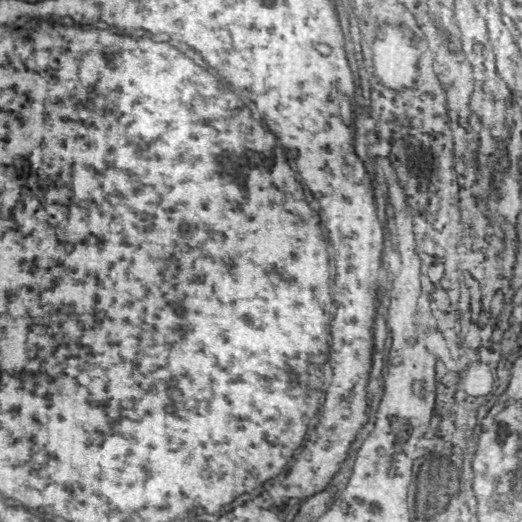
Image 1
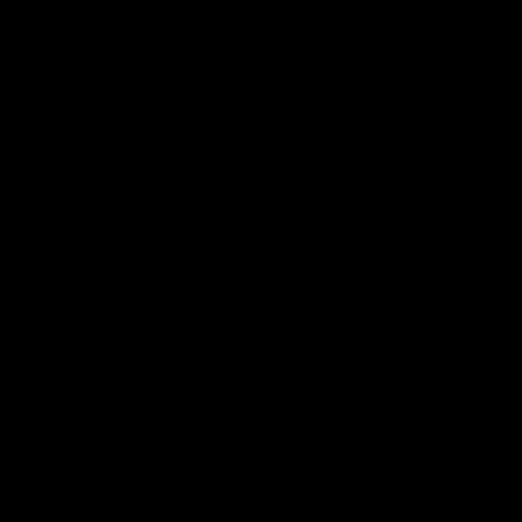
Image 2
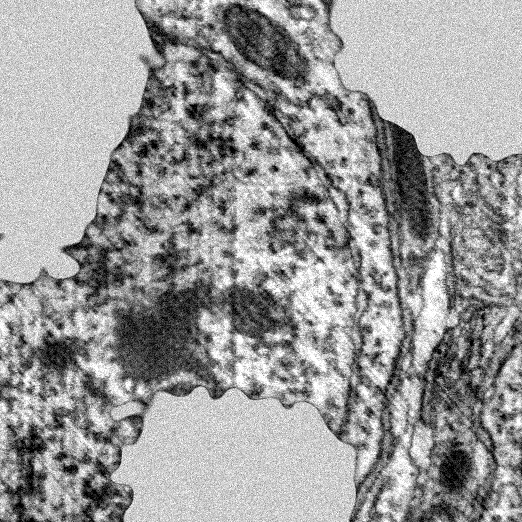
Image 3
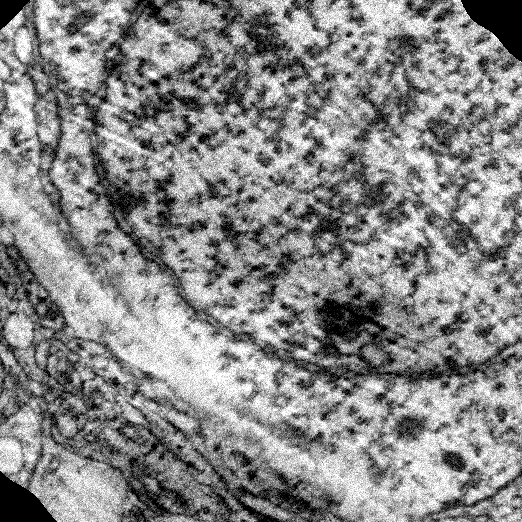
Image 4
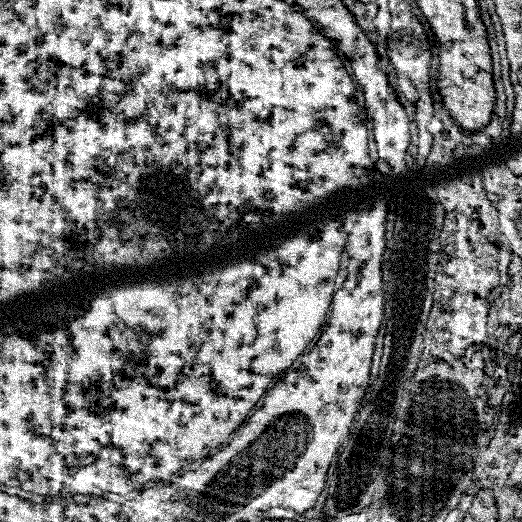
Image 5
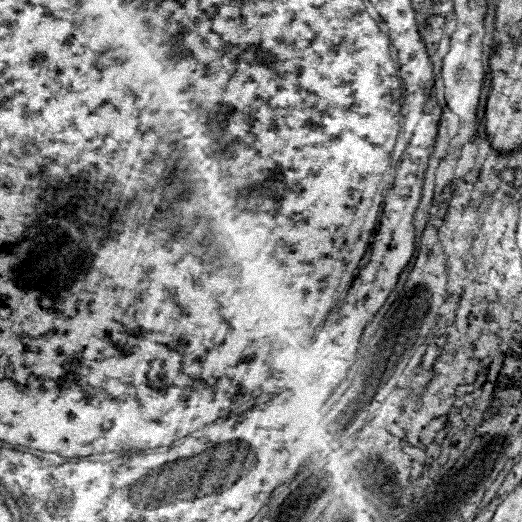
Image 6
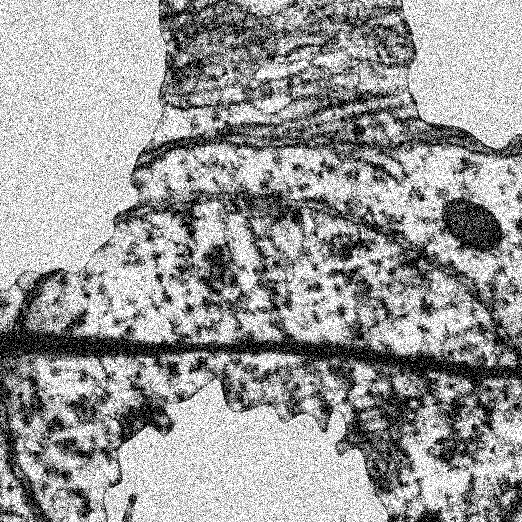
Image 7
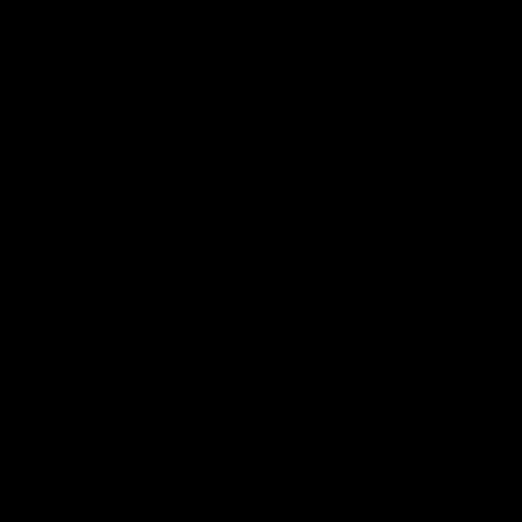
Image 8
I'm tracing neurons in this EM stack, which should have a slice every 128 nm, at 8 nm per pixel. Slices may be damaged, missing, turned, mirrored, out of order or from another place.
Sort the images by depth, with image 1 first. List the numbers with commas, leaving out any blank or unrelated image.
1, 4, 7, 3, 6, 5

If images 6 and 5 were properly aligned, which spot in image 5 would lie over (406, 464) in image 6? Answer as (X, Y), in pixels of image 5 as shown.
(466, 394)

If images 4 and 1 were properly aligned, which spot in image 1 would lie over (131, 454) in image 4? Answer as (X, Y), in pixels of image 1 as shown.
(488, 209)

